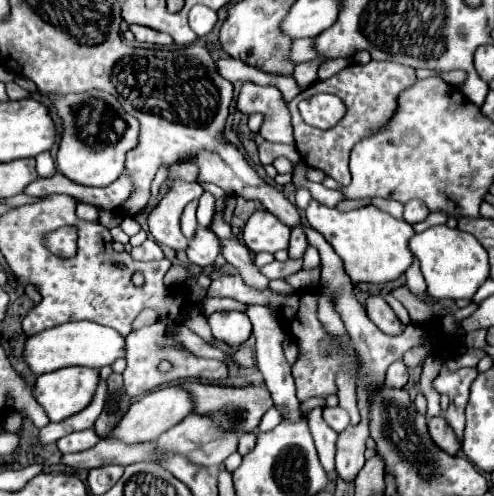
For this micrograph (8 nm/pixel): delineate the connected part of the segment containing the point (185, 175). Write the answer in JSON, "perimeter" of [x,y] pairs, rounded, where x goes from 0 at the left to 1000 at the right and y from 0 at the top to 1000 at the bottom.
{"perimeter":[[[372,329],[372,333],[348,333],[344,337],[344,365],[352,365],[352,357],[368,357],[372,365],[397,365],[401,357],[401,337],[393,329]]]}

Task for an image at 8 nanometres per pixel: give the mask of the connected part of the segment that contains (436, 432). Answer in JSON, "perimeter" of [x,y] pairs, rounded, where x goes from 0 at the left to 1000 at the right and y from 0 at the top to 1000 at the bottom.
{"perimeter":[[[874,841],[874,845],[866,845],[866,865],[874,869],[874,885],[883,889],[883,897],[891,897],[891,905],[899,905],[911,917],[927,913],[931,889],[923,885],[915,861],[903,853],[899,841]]]}

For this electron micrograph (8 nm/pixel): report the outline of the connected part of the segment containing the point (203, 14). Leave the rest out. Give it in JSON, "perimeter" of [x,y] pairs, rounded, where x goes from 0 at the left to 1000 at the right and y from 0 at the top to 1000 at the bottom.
{"perimeter":[[[393,10],[385,18],[385,54],[401,75],[413,75],[417,67],[425,67],[437,42],[441,42],[437,22],[429,22],[417,10]]]}

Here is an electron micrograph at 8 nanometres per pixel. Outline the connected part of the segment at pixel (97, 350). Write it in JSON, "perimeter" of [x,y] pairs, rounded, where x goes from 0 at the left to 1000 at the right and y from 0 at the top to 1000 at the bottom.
{"perimeter":[[[186,647],[117,655],[105,667],[97,663],[89,671],[69,675],[69,679],[57,679],[53,700],[49,700],[49,728],[77,756],[101,752],[101,748],[113,748],[126,740],[150,740],[150,736],[202,744],[202,740],[227,736],[243,720],[255,720],[251,679],[235,663],[211,659],[211,655],[198,655]]]}

